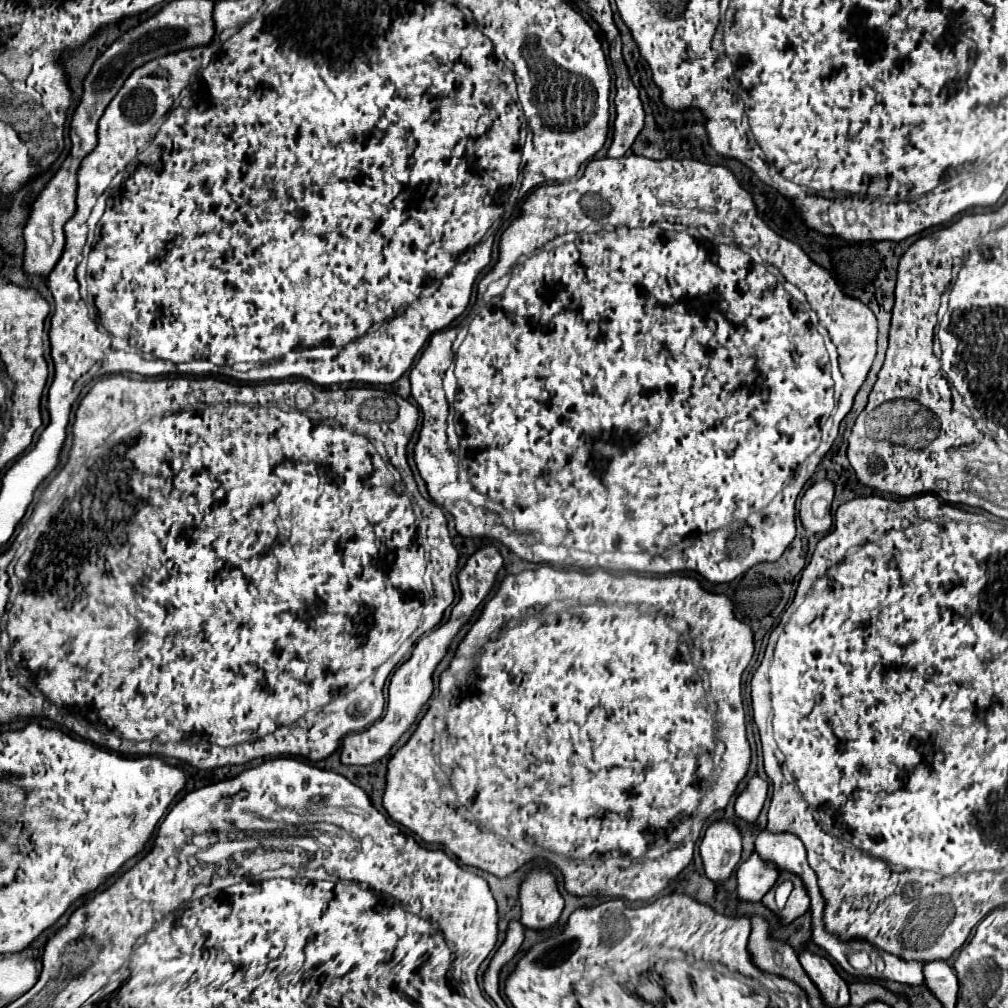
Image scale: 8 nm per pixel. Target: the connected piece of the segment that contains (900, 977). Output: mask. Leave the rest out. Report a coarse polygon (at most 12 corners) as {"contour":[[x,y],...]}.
{"contour":[[881,953],[883,979],[917,987],[925,963]]}

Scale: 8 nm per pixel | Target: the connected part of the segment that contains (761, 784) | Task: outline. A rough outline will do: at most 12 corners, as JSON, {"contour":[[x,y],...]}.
{"contour":[[751,777],[735,815],[753,825],[767,799],[767,781]]}

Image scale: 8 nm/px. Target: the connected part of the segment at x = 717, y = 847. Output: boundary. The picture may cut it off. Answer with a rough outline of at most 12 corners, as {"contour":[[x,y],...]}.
{"contour":[[713,823],[701,841],[705,875],[725,883],[741,861],[741,835]]}

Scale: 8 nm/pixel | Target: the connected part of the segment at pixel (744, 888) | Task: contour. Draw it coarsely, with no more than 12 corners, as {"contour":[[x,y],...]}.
{"contour":[[753,853],[737,869],[737,899],[757,903],[775,885],[775,865]]}

